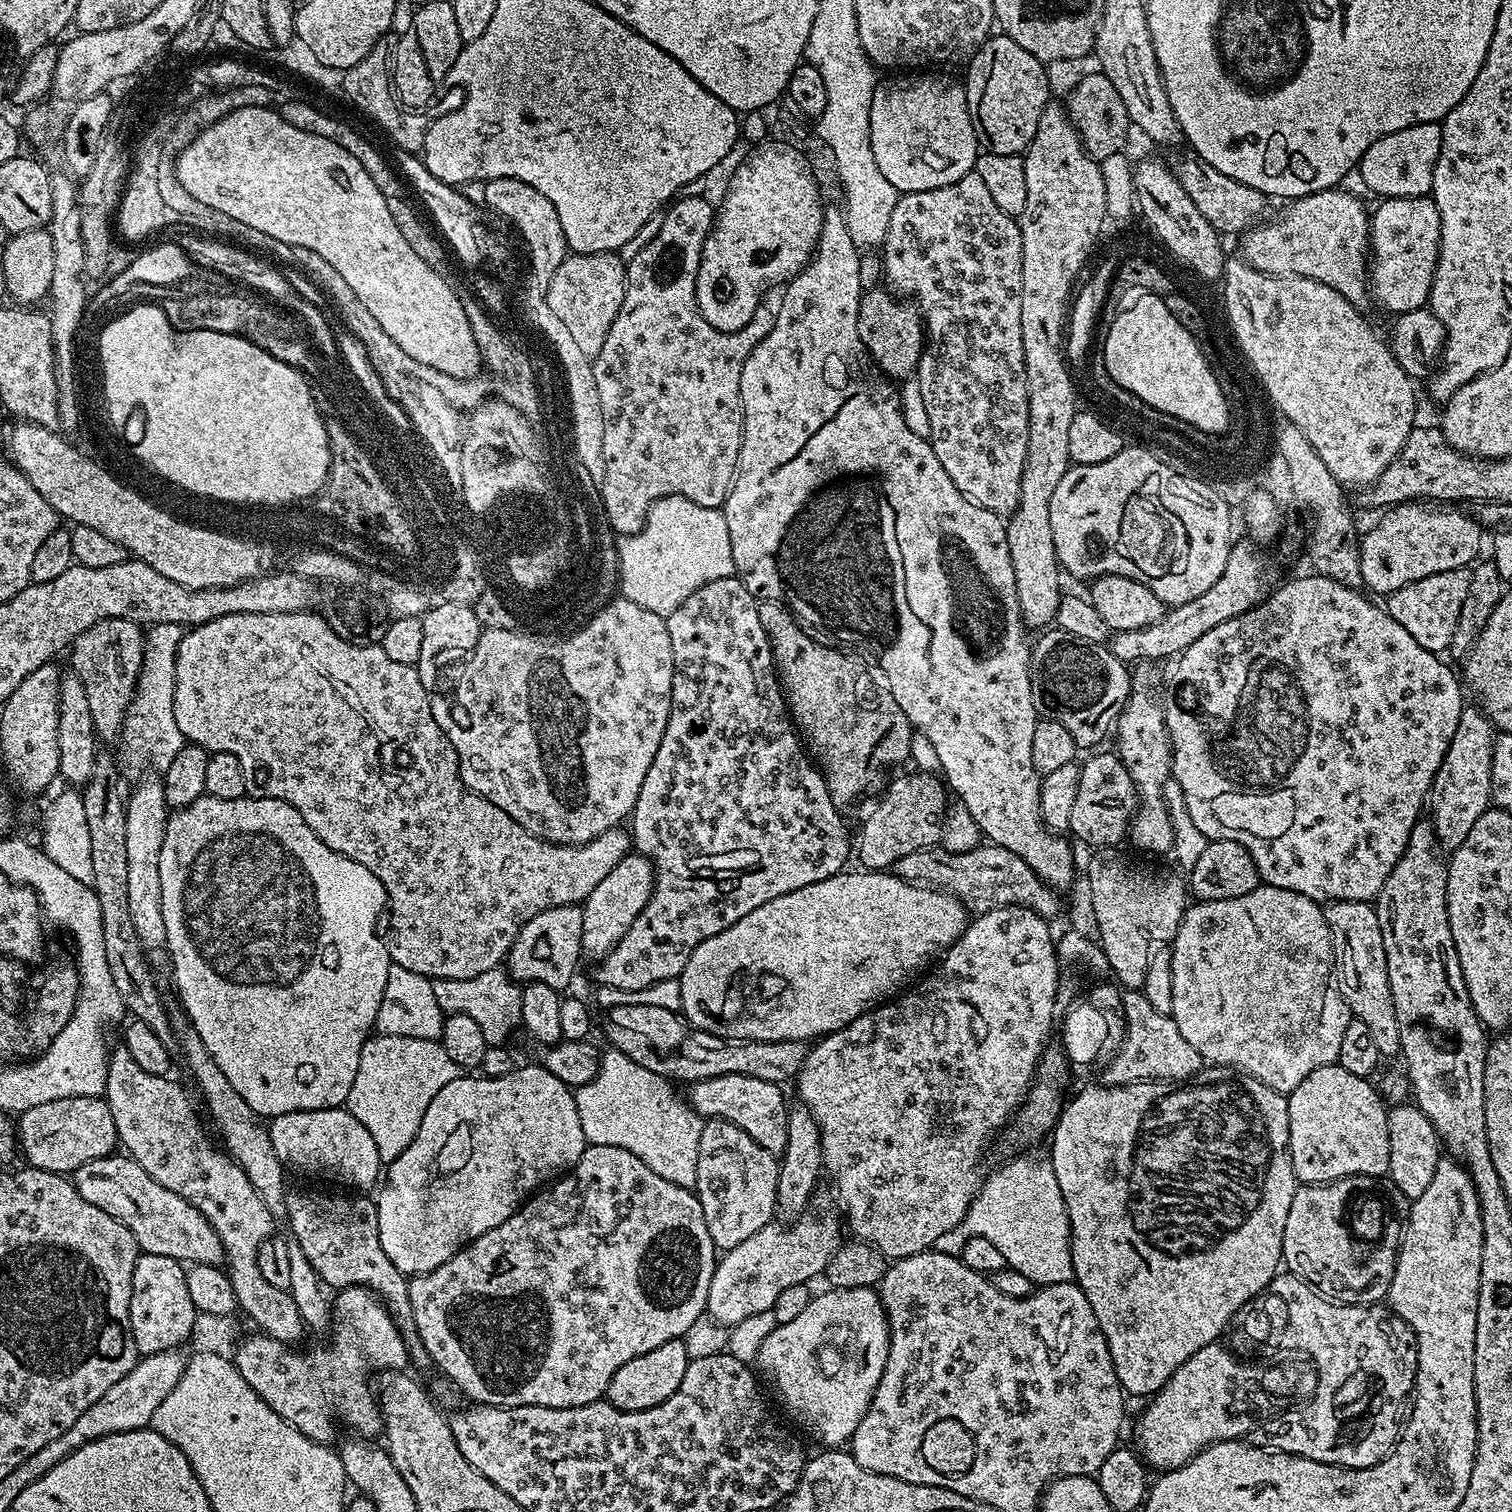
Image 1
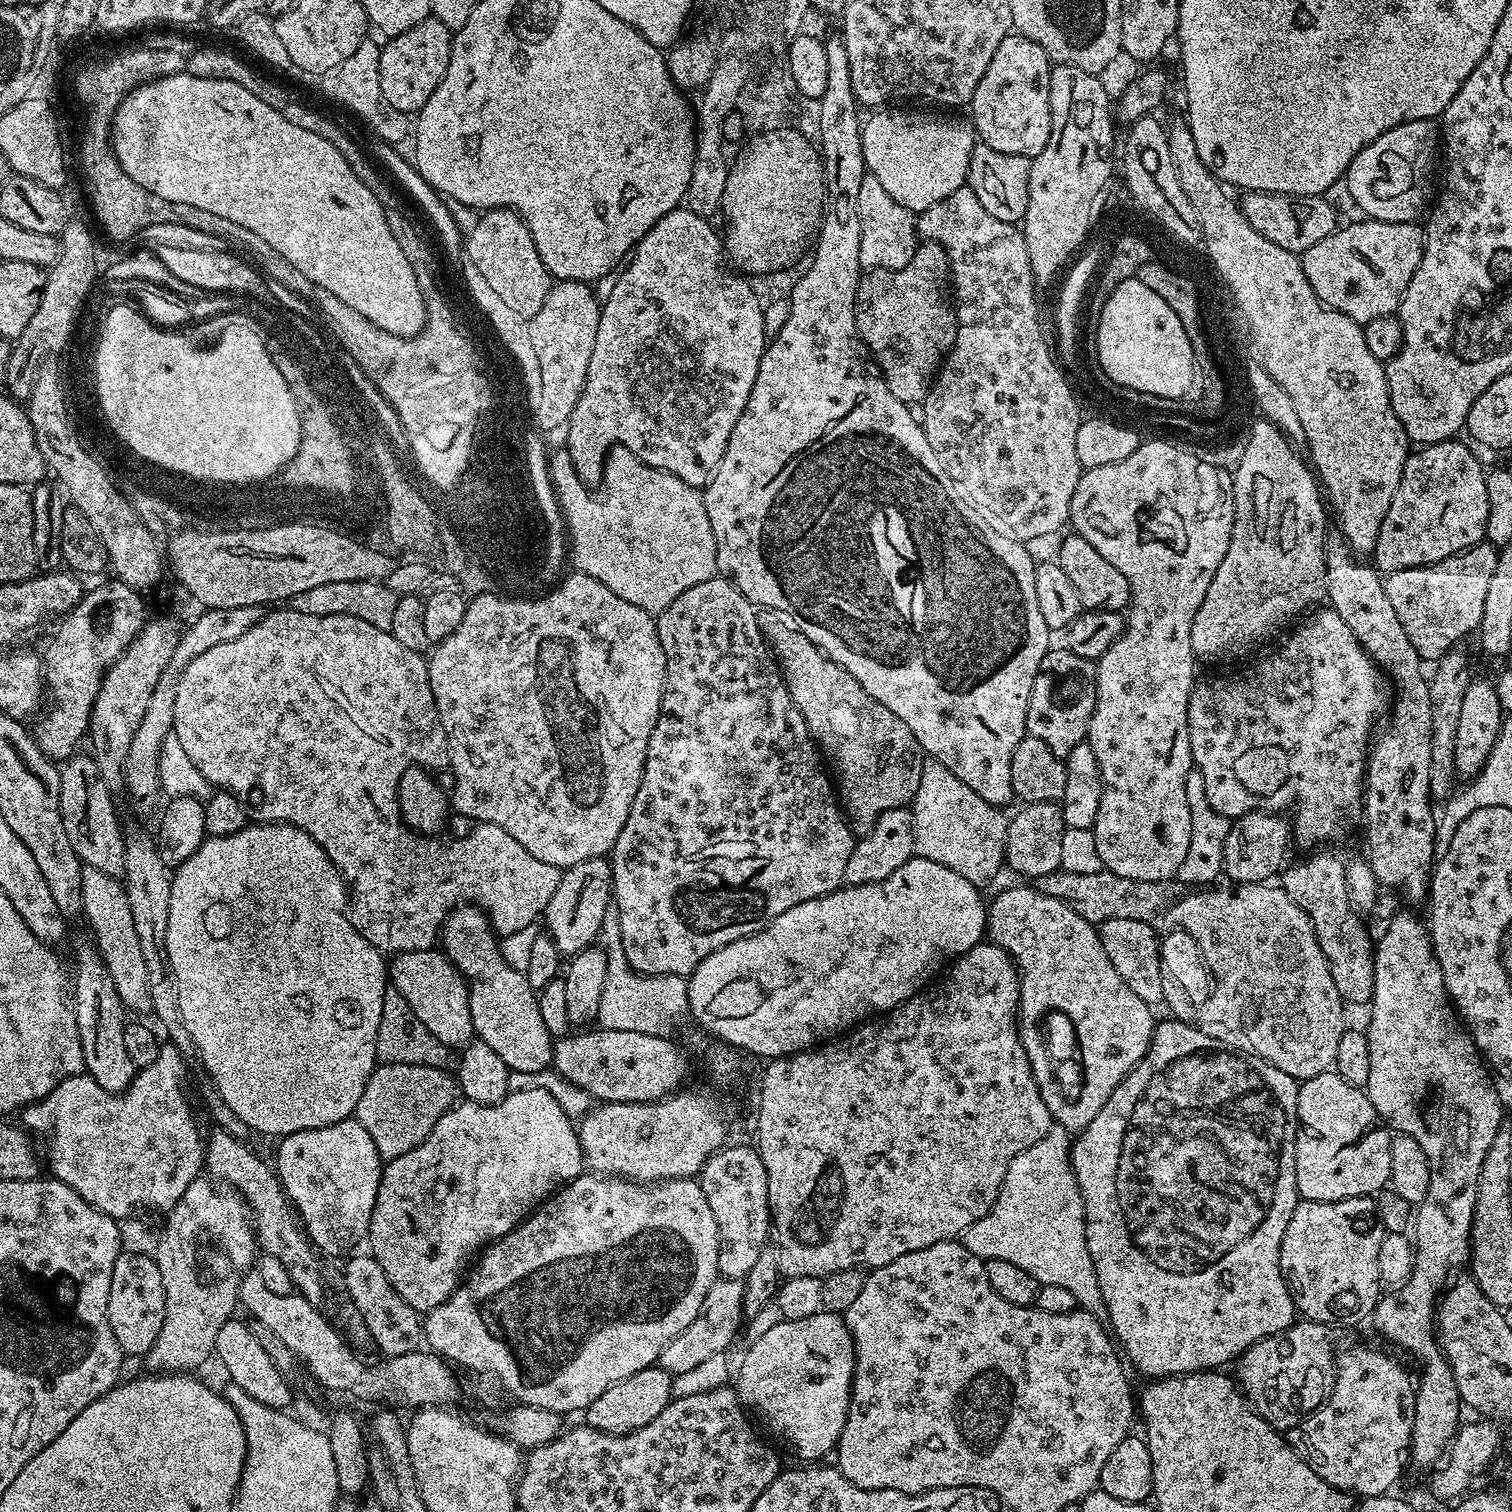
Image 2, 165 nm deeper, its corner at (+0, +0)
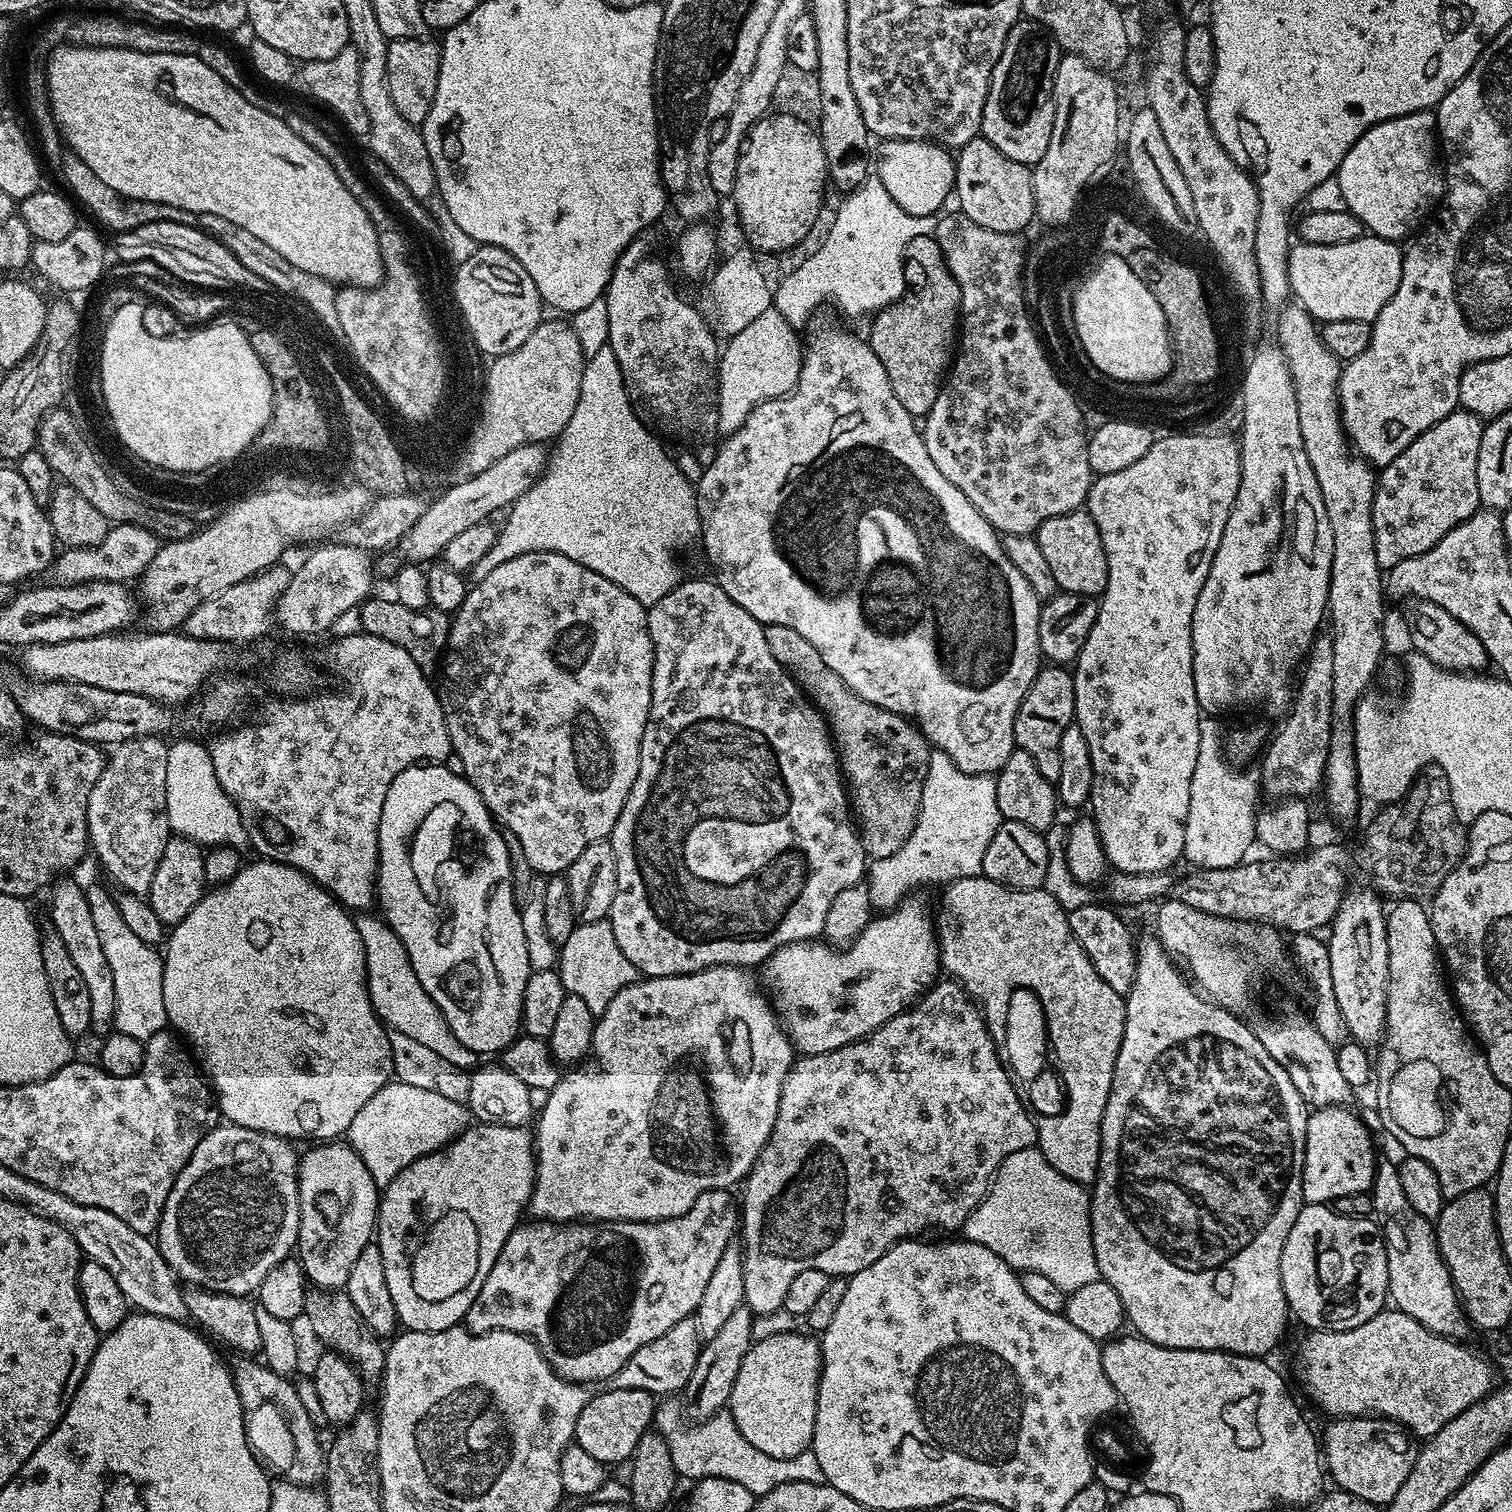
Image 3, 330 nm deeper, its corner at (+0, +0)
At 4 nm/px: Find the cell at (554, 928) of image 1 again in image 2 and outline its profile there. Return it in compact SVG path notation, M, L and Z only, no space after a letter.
M590 858L561 871L558 890L554 890L554 898L550 898L542 917L542 924L548 927L547 935L558 946L561 957L577 956L597 943L606 906L612 899L612 870L607 859Z

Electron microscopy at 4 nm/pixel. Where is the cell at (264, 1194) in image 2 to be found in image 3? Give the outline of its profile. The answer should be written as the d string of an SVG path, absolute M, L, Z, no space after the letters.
M310 1290L306 1294L303 1319L308 1320L313 1334L324 1343L325 1349L345 1356L355 1366L365 1385L372 1386L372 1383L375 1385L383 1377L385 1345L382 1343L381 1337L375 1336L365 1326L358 1310L354 1310L354 1302L350 1302L347 1292L343 1290Z

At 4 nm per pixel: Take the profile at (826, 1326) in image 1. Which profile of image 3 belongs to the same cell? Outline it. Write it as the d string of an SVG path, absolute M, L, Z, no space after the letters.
M797 1330L790 1334L774 1334L770 1338L755 1341L746 1358L742 1358L738 1378L734 1378L734 1390L726 1405L738 1430L742 1430L742 1438L746 1438L754 1450L762 1450L762 1454L770 1454L770 1458L779 1460L789 1460L812 1447L820 1389L820 1345L811 1335L803 1336L802 1332Z

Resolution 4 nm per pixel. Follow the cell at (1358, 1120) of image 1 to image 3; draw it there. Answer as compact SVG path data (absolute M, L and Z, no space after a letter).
M1348 1106L1317 1108L1309 1115L1302 1170L1305 1204L1328 1204L1343 1196L1356 1196L1371 1189L1372 1179L1376 1177L1378 1155L1367 1126L1352 1110Z

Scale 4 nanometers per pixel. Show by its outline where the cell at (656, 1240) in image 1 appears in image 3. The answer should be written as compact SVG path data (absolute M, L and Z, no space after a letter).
M719 1188L718 1190L710 1190L706 1194L702 1194L698 1198L698 1202L694 1202L694 1206L690 1206L690 1210L686 1210L686 1214L682 1214L676 1220L606 1220L603 1222L527 1222L521 1223L510 1234L510 1238L506 1238L506 1242L502 1246L502 1254L498 1254L498 1258L494 1262L494 1266L490 1270L490 1274L486 1274L486 1282L482 1282L482 1290L478 1290L478 1298L474 1298L474 1306L470 1306L470 1310L463 1318L469 1332L475 1334L478 1332L493 1332L494 1330L510 1330L517 1332L523 1336L529 1336L532 1341L540 1348L540 1352L546 1359L548 1364L563 1380L569 1380L571 1384L582 1384L592 1386L595 1380L611 1381L618 1374L618 1370L622 1370L622 1366L626 1366L626 1362L634 1354L634 1350L638 1350L642 1346L646 1346L650 1342L654 1342L654 1338L662 1338L662 1334L666 1334L666 1330L670 1330L678 1322L689 1319L695 1313L698 1302L702 1302L702 1293L706 1291L706 1286L710 1283L710 1274L714 1274L714 1266L718 1266L718 1262L722 1258L722 1254L733 1243L732 1231L738 1228L738 1200L732 1197L733 1193L727 1188Z

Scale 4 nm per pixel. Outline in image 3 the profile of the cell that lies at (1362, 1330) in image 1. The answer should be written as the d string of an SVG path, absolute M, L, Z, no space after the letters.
M1373 1415L1336 1418L1331 1423L1324 1436L1322 1432L1322 1460L1331 1483L1333 1480L1339 1491L1366 1498L1371 1504L1388 1505L1402 1490L1402 1482L1406 1482L1416 1461L1413 1437L1395 1420Z

